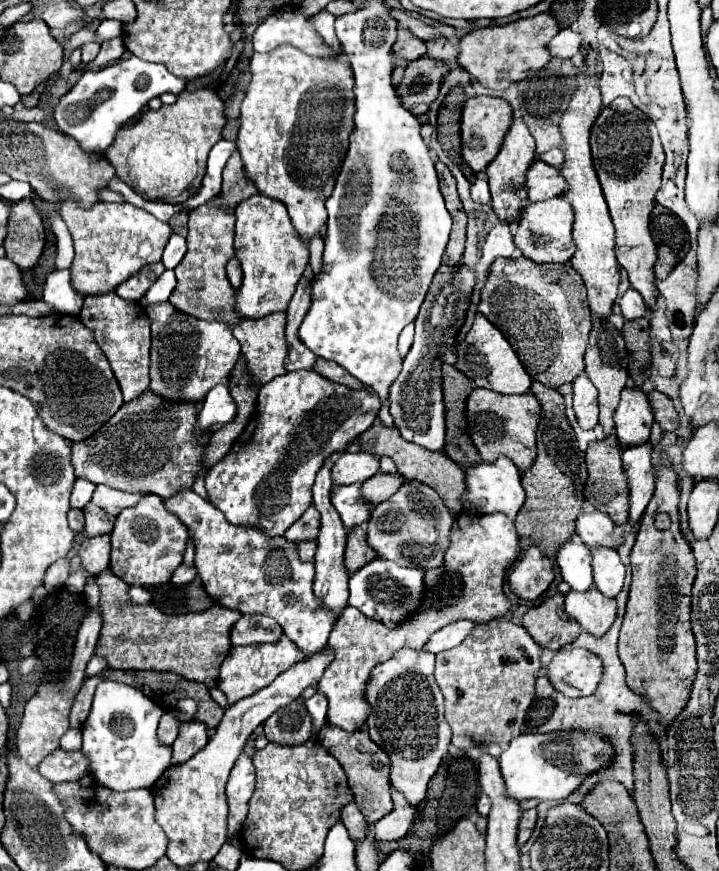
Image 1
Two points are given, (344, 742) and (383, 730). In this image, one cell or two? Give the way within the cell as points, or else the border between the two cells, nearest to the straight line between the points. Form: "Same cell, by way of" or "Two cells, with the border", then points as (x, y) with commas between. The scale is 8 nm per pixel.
Two cells, with the border (364, 727), (369, 732), (370, 738), (377, 745), (379, 745), (379, 747), (382, 747), (383, 751), (387, 753), (387, 755), (389, 756), (391, 787)

